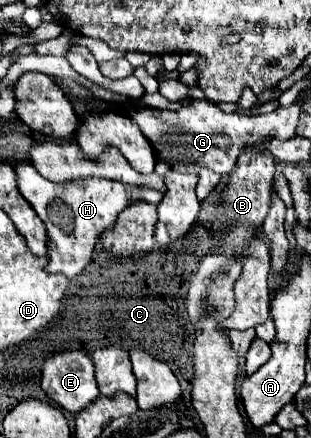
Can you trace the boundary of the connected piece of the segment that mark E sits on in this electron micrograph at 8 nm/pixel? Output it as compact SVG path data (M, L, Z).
M67 351L67 353L59 353L51 359L47 359L45 365L43 365L41 389L47 393L47 397L53 403L63 407L65 411L75 413L75 415L81 413L85 407L89 407L93 403L93 399L99 397L93 361L83 351Z

